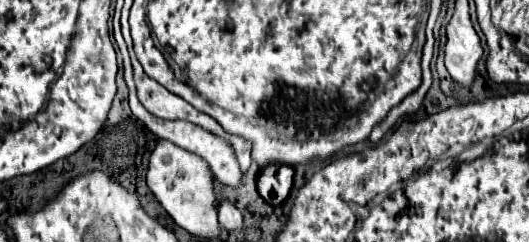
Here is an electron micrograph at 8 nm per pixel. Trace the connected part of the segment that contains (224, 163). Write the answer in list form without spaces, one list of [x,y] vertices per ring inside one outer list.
[[[130,63],[124,65],[124,71],[126,71],[126,73],[124,73],[124,81],[126,81],[128,87],[130,87],[130,109],[132,109],[132,113],[134,113],[158,139],[168,139],[168,141],[172,141],[174,145],[178,145],[178,147],[182,147],[182,149],[186,149],[186,151],[190,151],[190,153],[200,155],[202,159],[206,159],[206,161],[210,163],[210,169],[212,169],[214,177],[218,179],[218,183],[222,183],[222,185],[226,185],[226,187],[232,187],[232,189],[242,187],[242,171],[240,171],[240,167],[238,167],[238,161],[236,161],[236,157],[234,157],[234,151],[232,151],[228,145],[224,145],[226,141],[214,137],[212,133],[204,131],[202,127],[196,127],[196,125],[188,123],[188,121],[164,121],[164,119],[154,117],[152,113],[148,113],[148,111],[140,105],[140,101],[138,101],[138,97],[136,97],[136,89],[132,87],[134,83],[132,83],[132,67],[130,67]]]

